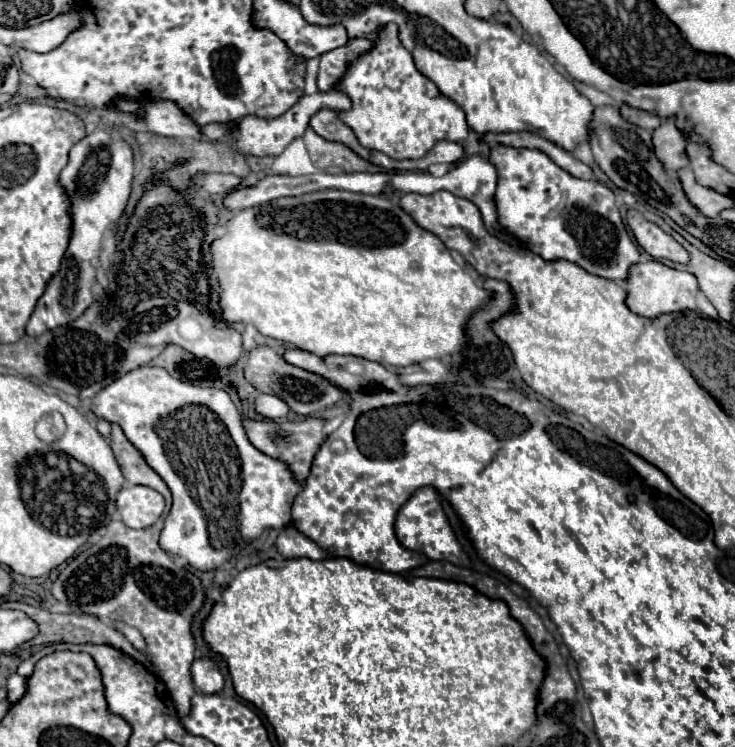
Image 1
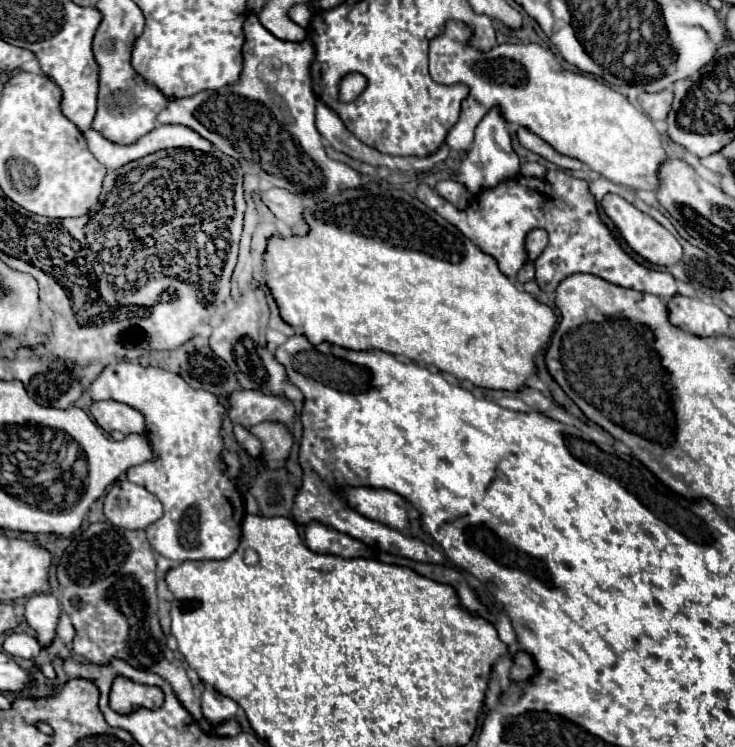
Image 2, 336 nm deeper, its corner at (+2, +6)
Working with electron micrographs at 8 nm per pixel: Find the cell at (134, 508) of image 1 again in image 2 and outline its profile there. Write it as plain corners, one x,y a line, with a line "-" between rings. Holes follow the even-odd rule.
117,480
105,494
105,516
127,530
147,528
163,514
161,502
143,486

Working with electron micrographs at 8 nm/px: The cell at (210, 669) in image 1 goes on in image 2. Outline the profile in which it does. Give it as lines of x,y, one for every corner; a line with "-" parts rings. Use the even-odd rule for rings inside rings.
207,686
207,688
203,690
201,708
203,708
203,716
205,716
211,724
219,724
219,722
223,722
223,720
235,718
235,714
237,714
237,702
233,702
231,698
219,694
213,686

